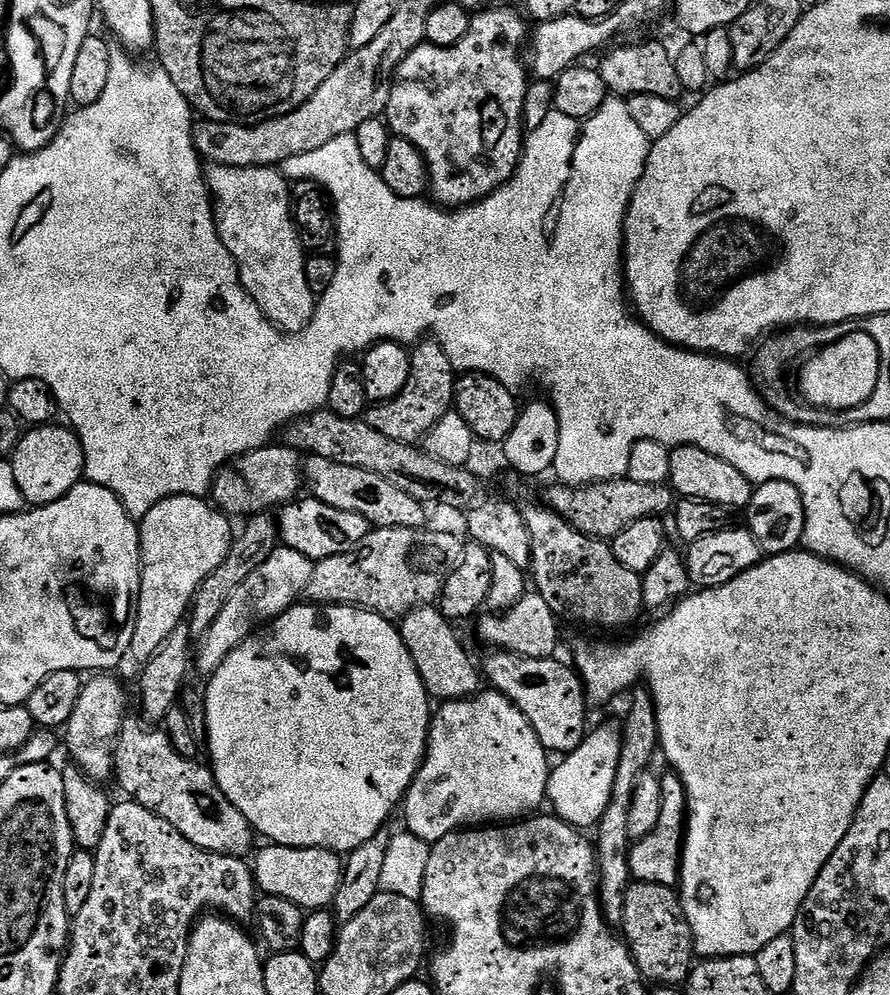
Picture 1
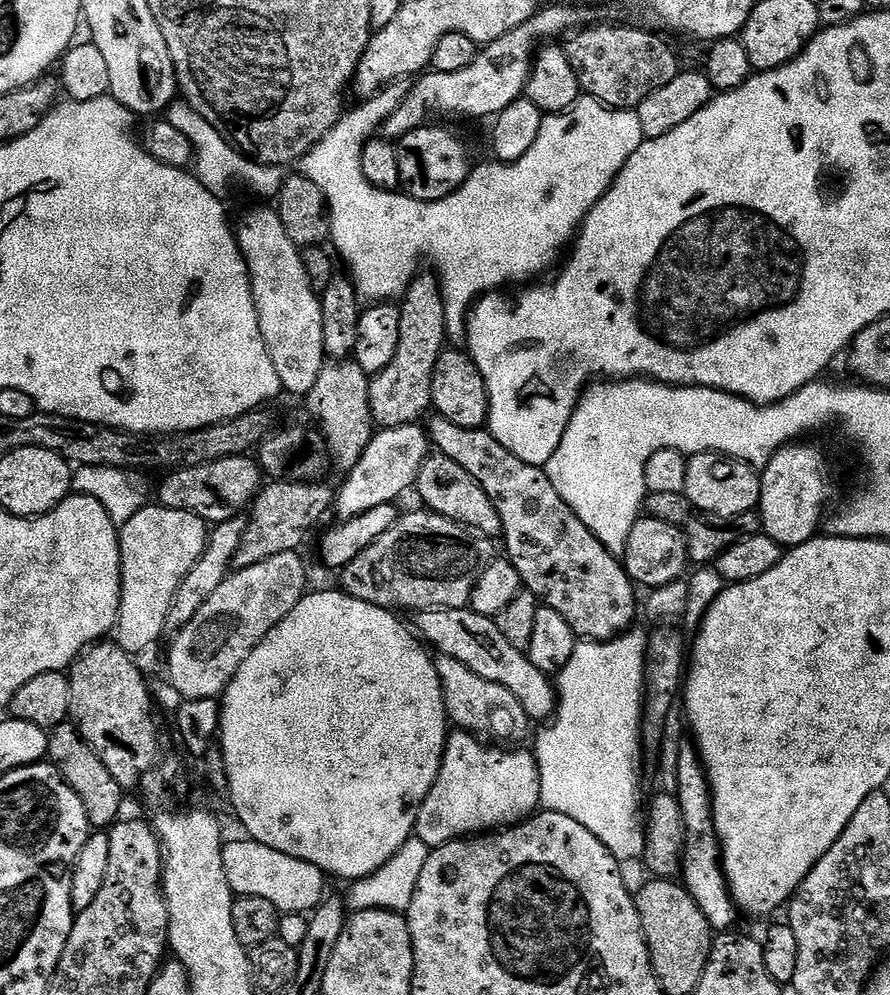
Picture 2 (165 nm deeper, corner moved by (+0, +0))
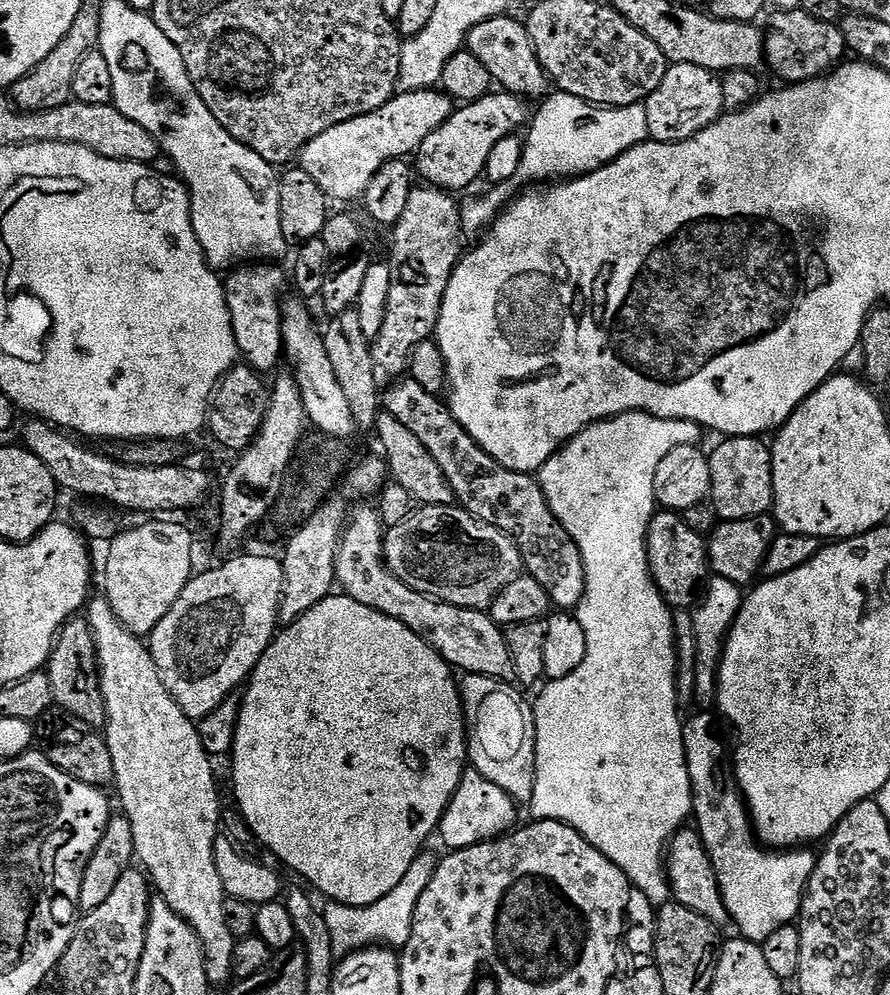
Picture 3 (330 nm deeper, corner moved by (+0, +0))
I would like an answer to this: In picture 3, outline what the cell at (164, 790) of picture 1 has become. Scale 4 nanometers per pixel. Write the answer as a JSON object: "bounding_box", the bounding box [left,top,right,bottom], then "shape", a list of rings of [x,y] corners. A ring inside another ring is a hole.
{"bounding_box":[46,618,108,730],"shape":[[[73,618],[60,629],[60,635],[56,637],[52,646],[52,654],[48,657],[46,671],[50,678],[50,686],[54,690],[55,707],[74,714],[74,718],[82,718],[82,722],[91,724],[97,730],[105,727],[108,715],[104,705],[104,695],[100,689],[100,667],[96,665],[96,639],[87,619]]]}

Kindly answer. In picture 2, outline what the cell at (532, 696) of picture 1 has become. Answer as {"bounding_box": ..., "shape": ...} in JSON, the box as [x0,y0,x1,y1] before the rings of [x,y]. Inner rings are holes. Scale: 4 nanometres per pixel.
{"bounding_box":[414,607,556,722],"shape":[[[471,607],[438,608],[431,612],[417,612],[414,620],[415,631],[433,649],[436,647],[435,651],[439,655],[458,658],[458,662],[470,666],[470,670],[474,670],[478,678],[486,678],[486,682],[498,682],[498,686],[506,686],[510,694],[514,694],[514,698],[522,702],[522,710],[526,710],[529,721],[547,722],[555,716],[556,685],[549,673],[538,670],[538,666],[534,666],[534,662],[530,662],[530,658],[521,649],[510,646],[502,630],[498,630],[493,617],[473,612]]]}

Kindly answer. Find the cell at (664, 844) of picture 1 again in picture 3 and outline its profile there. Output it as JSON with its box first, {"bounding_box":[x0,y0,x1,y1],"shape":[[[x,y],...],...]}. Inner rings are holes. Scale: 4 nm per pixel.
{"bounding_box":[683,710,817,945],"shape":[[[700,710],[683,721],[684,757],[692,787],[692,816],[710,854],[714,874],[726,902],[728,919],[741,937],[763,945],[774,930],[793,923],[800,915],[800,903],[816,869],[817,853],[801,846],[795,850],[769,850],[758,839],[752,818],[736,780],[736,770],[730,748],[715,732],[717,717],[711,711]]]}

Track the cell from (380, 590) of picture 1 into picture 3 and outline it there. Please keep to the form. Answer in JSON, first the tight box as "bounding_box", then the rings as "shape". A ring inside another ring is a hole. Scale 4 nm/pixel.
{"bounding_box":[384,504,524,610],"shape":[[[452,504],[417,507],[412,516],[406,518],[406,522],[388,528],[384,533],[384,561],[398,579],[406,582],[406,586],[433,596],[443,604],[477,610],[491,609],[494,598],[498,598],[502,589],[521,575],[524,567],[518,546],[514,546],[508,535],[486,522],[475,520],[465,508]]]}

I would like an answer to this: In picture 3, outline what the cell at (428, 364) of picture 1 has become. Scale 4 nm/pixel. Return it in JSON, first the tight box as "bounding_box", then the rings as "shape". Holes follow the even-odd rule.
{"bounding_box":[372,187,466,386],"shape":[[[413,187],[402,218],[398,218],[398,222],[391,229],[390,298],[386,298],[386,319],[382,322],[382,330],[378,333],[378,338],[372,341],[374,378],[381,386],[391,386],[401,379],[410,366],[414,346],[418,346],[418,342],[426,342],[435,337],[442,310],[442,298],[446,298],[446,286],[450,286],[450,278],[460,262],[460,257],[466,251],[466,233],[460,217],[461,205],[456,204],[456,200],[457,197],[453,193],[445,192],[443,188]]]}

